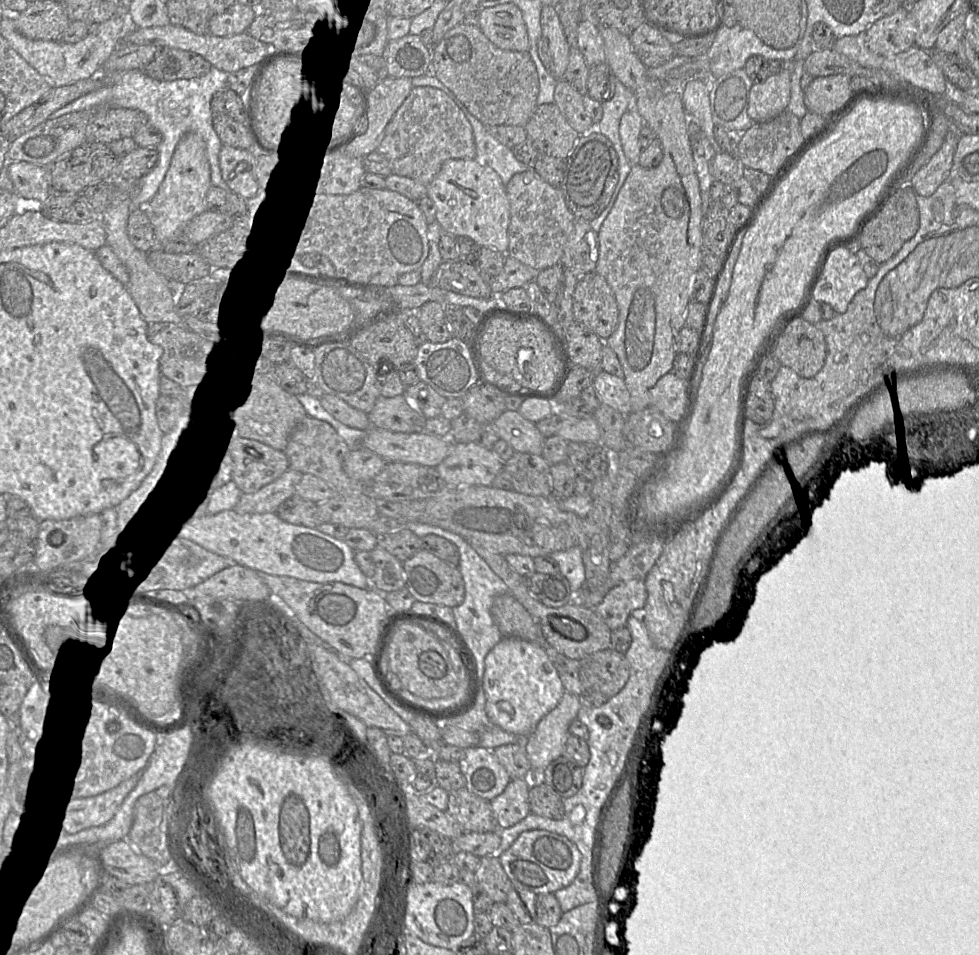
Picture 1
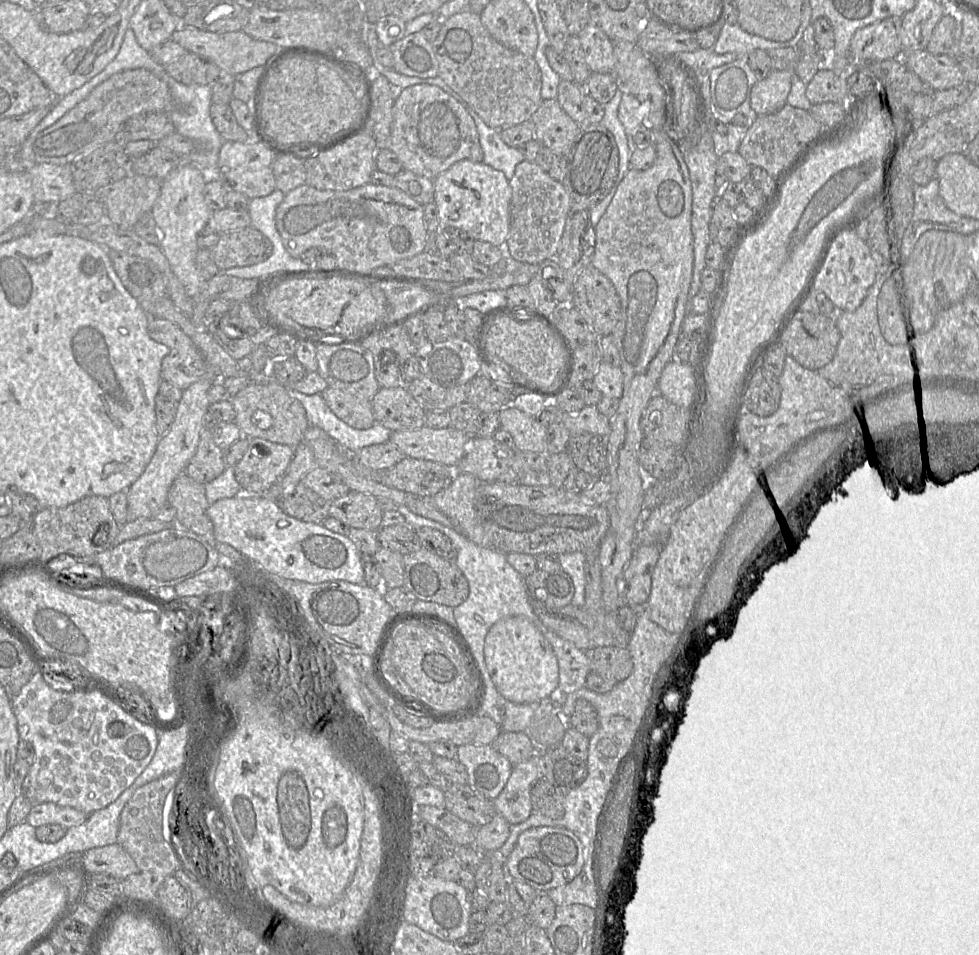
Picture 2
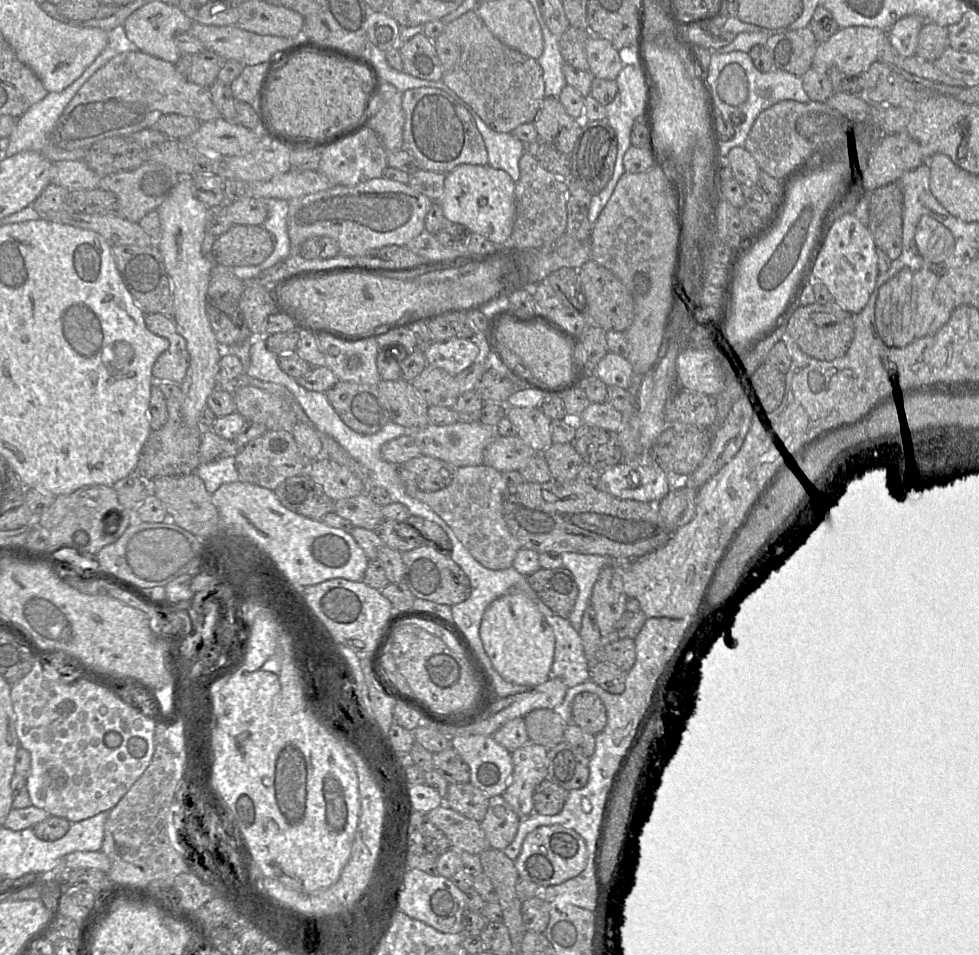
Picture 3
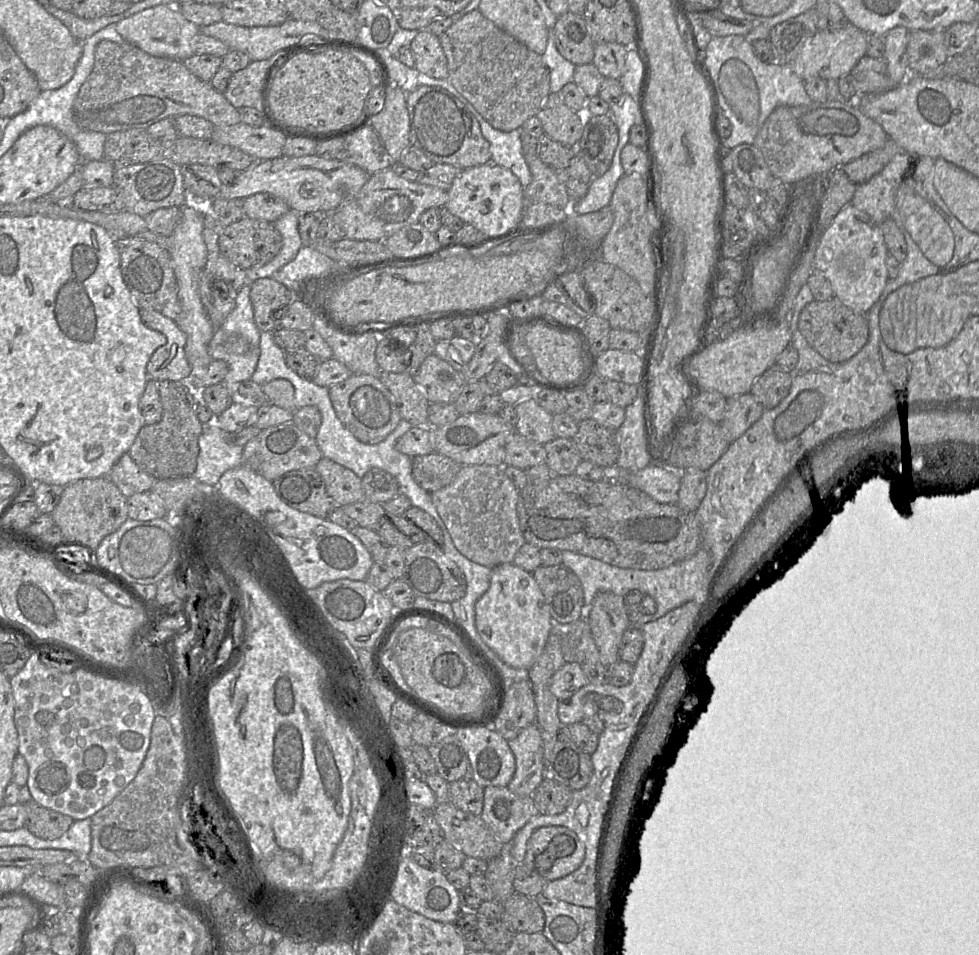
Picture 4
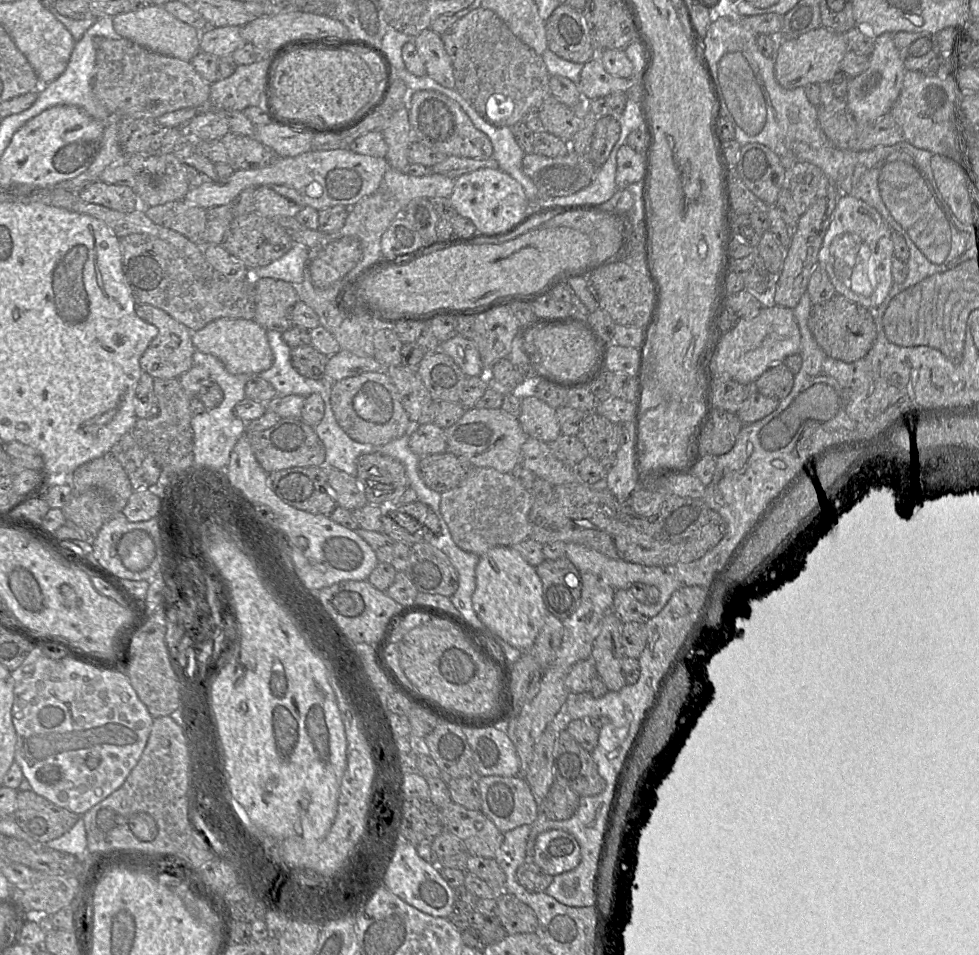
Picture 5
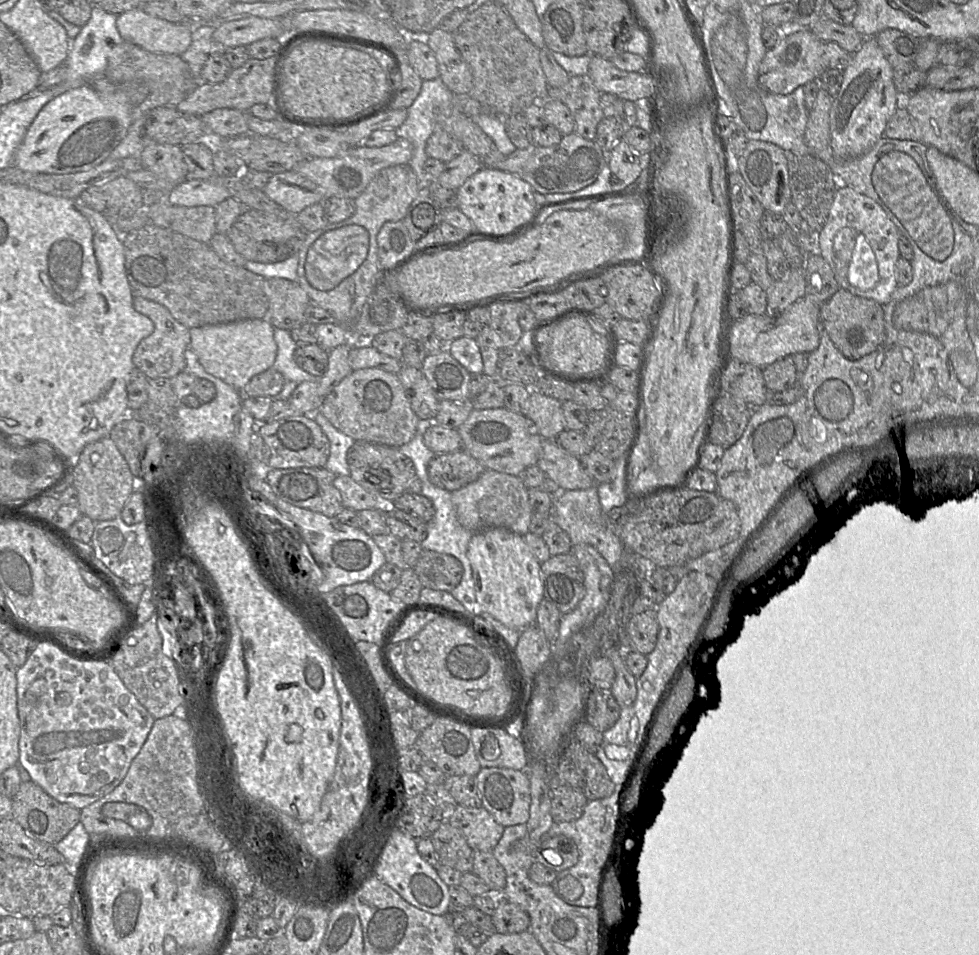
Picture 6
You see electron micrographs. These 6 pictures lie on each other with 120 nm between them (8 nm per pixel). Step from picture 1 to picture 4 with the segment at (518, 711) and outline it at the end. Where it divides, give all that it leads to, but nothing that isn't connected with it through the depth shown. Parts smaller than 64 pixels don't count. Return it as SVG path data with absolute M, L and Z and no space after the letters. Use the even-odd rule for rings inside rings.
M511 563L492 568L487 591L475 603L475 625L482 641L505 664L529 669L542 653L554 621L544 595L532 573Z

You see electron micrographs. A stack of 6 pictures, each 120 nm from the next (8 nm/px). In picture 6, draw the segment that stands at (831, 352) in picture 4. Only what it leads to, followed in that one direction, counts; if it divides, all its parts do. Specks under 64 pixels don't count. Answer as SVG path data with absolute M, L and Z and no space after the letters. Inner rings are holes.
M839 288L820 305L820 323L840 352L851 360L875 351L885 340L883 305Z

